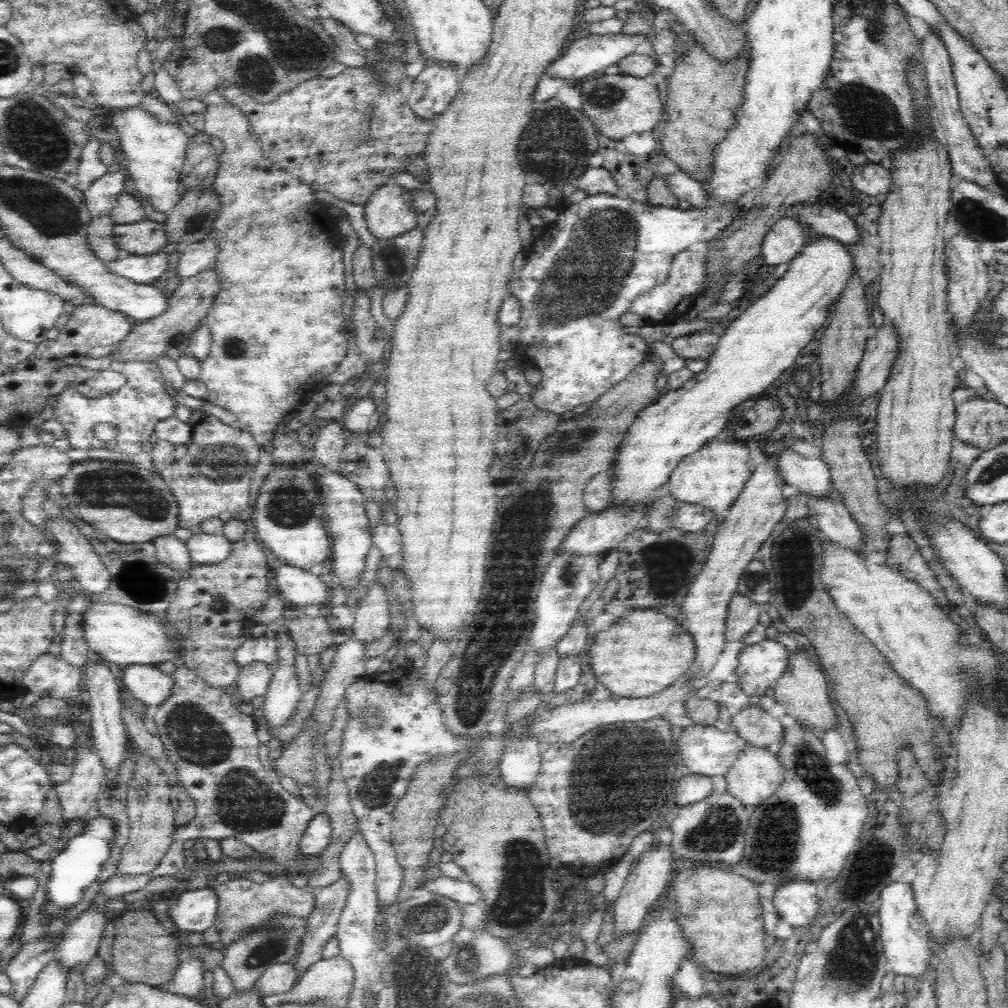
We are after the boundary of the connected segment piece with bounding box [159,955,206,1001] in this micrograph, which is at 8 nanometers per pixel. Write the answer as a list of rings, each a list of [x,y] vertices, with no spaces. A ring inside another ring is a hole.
[[[185,956],[180,962],[174,978],[170,982],[162,984],[159,988],[177,995],[203,1001],[206,998],[203,992],[204,971],[202,962],[198,958]]]

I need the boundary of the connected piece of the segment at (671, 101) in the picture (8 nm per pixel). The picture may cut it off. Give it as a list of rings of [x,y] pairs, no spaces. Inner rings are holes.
[[[678,21],[671,22],[670,27],[676,33],[680,54],[666,78],[667,95],[663,108],[669,117],[660,134],[662,152],[665,158],[679,166],[678,170],[700,184],[706,184],[711,176],[713,152],[726,140],[728,129],[735,124],[737,109],[743,102],[749,63],[742,55],[720,63],[716,57],[708,55],[696,42],[696,37]]]

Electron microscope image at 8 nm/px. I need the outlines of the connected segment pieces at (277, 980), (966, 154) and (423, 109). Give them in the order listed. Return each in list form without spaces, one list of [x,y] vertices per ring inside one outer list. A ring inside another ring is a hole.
[[[270,964],[258,978],[255,986],[262,998],[288,992],[295,984],[294,964]]]
[[[930,29],[928,34],[921,39],[921,49],[923,50],[923,68],[929,90],[929,99],[933,107],[934,119],[937,121],[938,129],[948,147],[951,171],[955,172],[962,181],[981,185],[984,190],[1003,196],[1006,191],[1005,186],[994,175],[988,159],[981,152],[977,138],[965,124],[960,112],[958,91],[954,84],[954,77],[952,77],[952,61],[950,61],[950,55],[948,55],[948,49],[946,49],[942,37],[934,29]]]
[[[428,62],[413,78],[407,103],[424,122],[434,120],[442,113],[459,91],[459,77],[449,62]]]

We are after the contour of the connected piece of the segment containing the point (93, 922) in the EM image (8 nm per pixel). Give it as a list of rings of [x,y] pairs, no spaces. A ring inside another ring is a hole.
[[[94,900],[93,904],[80,913],[64,931],[57,954],[60,967],[67,970],[68,974],[74,971],[76,966],[86,965],[97,956],[102,932],[108,923],[105,902],[111,900]]]

